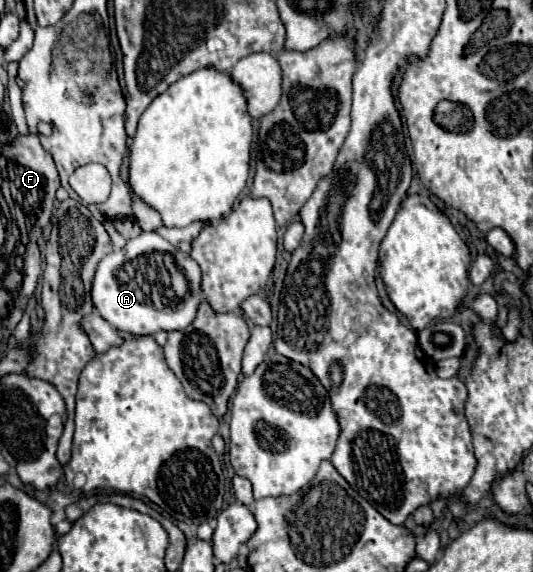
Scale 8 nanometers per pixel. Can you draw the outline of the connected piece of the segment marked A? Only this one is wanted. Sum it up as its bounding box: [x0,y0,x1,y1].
[91,232,201,336]

